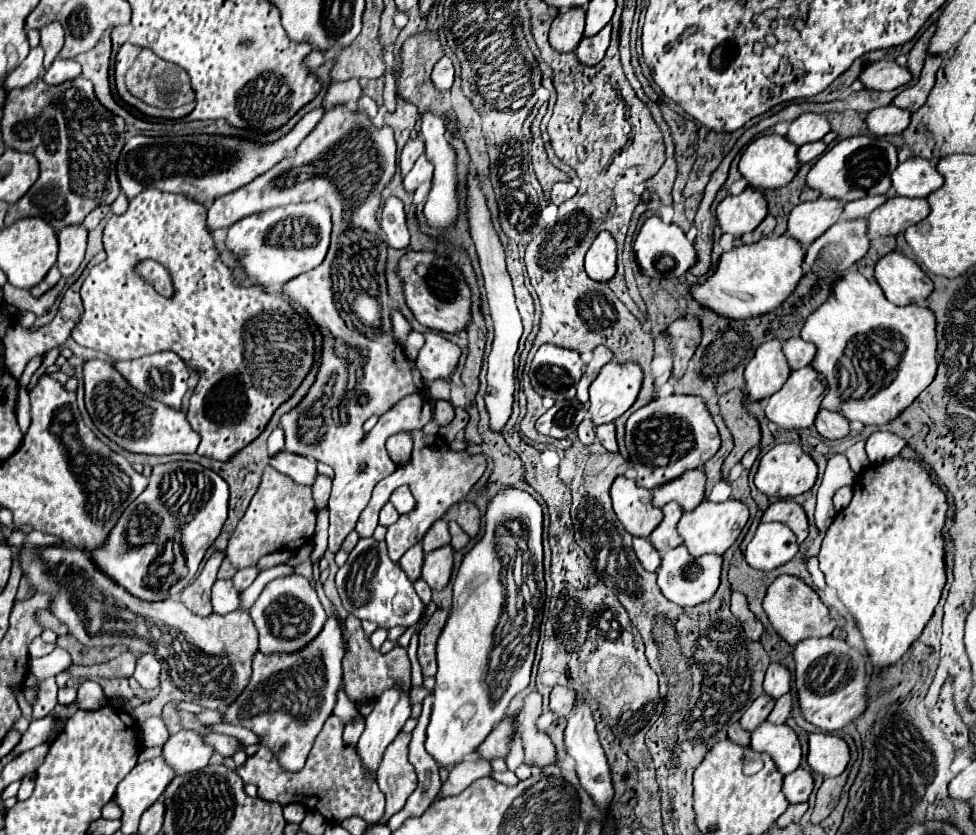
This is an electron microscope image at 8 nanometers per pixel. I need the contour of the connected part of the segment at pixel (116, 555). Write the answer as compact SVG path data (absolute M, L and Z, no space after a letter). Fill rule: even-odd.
M173 461L153 467L147 489L119 517L107 545L91 551L97 565L143 601L175 597L189 585L197 567L217 539L227 519L229 485L207 467L191 461ZM167 551L173 551L169 561Z

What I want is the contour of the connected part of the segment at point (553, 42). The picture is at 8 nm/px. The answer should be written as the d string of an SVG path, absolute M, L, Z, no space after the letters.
M569 9L559 13L549 31L549 45L559 53L571 53L579 45L583 37L585 25L585 11L583 9Z

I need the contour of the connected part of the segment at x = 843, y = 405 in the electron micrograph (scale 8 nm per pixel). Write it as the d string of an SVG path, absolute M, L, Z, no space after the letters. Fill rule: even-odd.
M845 273L831 297L815 309L803 329L801 339L817 345L817 355L811 367L827 379L827 393L821 401L823 409L841 413L847 421L861 421L863 425L883 425L893 421L907 409L915 397L935 379L935 315L921 305L891 305L875 281L865 279L861 273Z

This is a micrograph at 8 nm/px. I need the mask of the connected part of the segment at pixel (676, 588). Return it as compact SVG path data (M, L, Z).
M683 545L663 553L661 565L657 569L657 585L663 591L663 595L681 605L681 607L693 607L713 597L715 589L719 587L719 575L721 575L721 557L719 555L703 555L703 557L691 557Z

